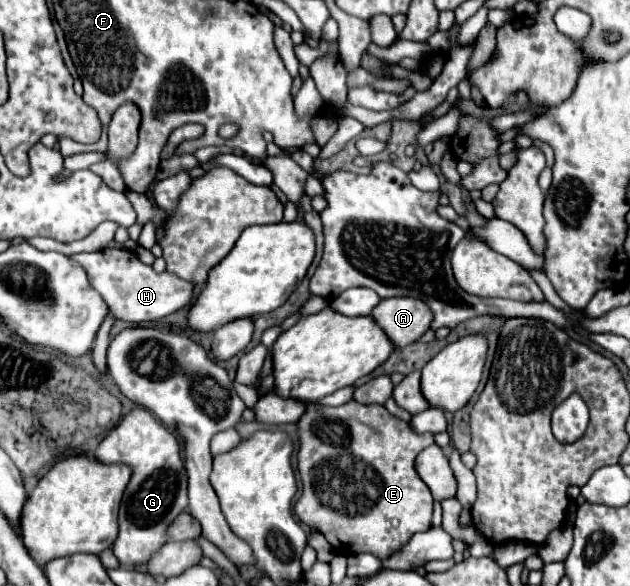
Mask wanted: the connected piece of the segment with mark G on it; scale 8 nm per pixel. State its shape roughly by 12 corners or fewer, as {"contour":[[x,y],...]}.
{"contour":[[134,409],[94,457],[132,477],[112,551],[126,567],[188,507],[176,435]]}

